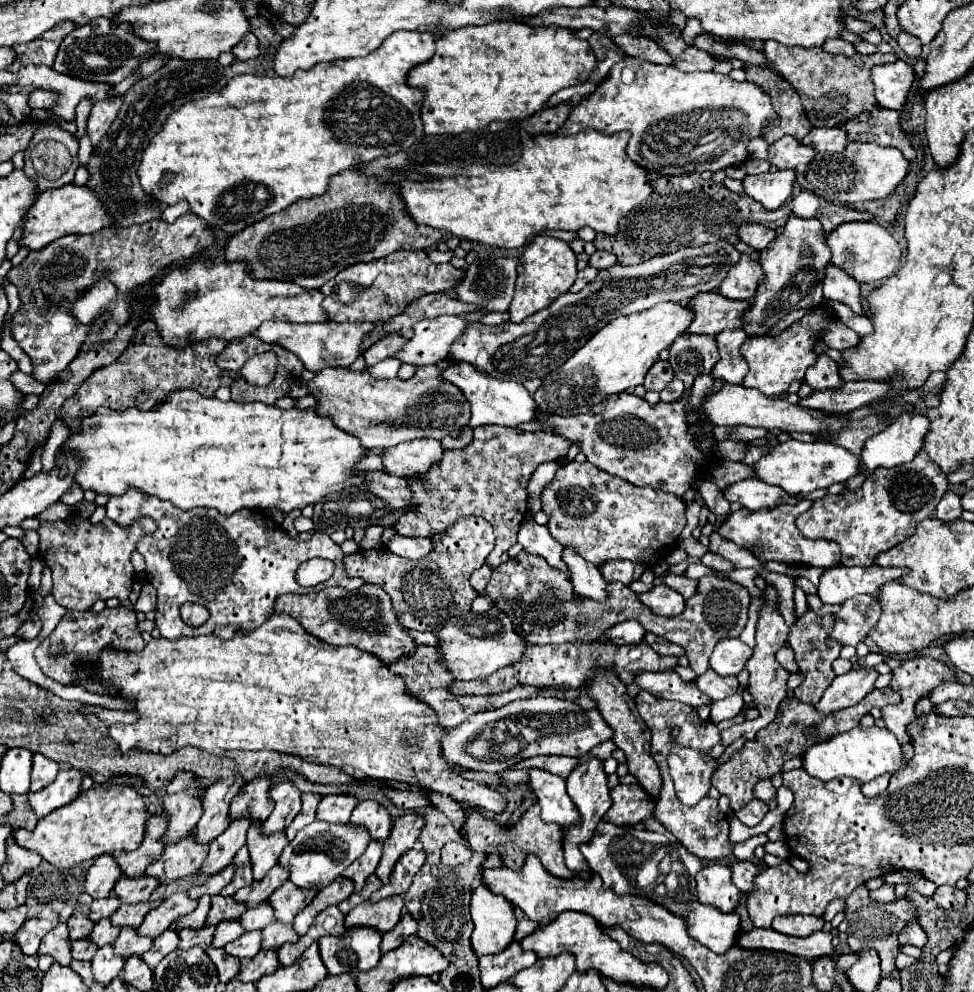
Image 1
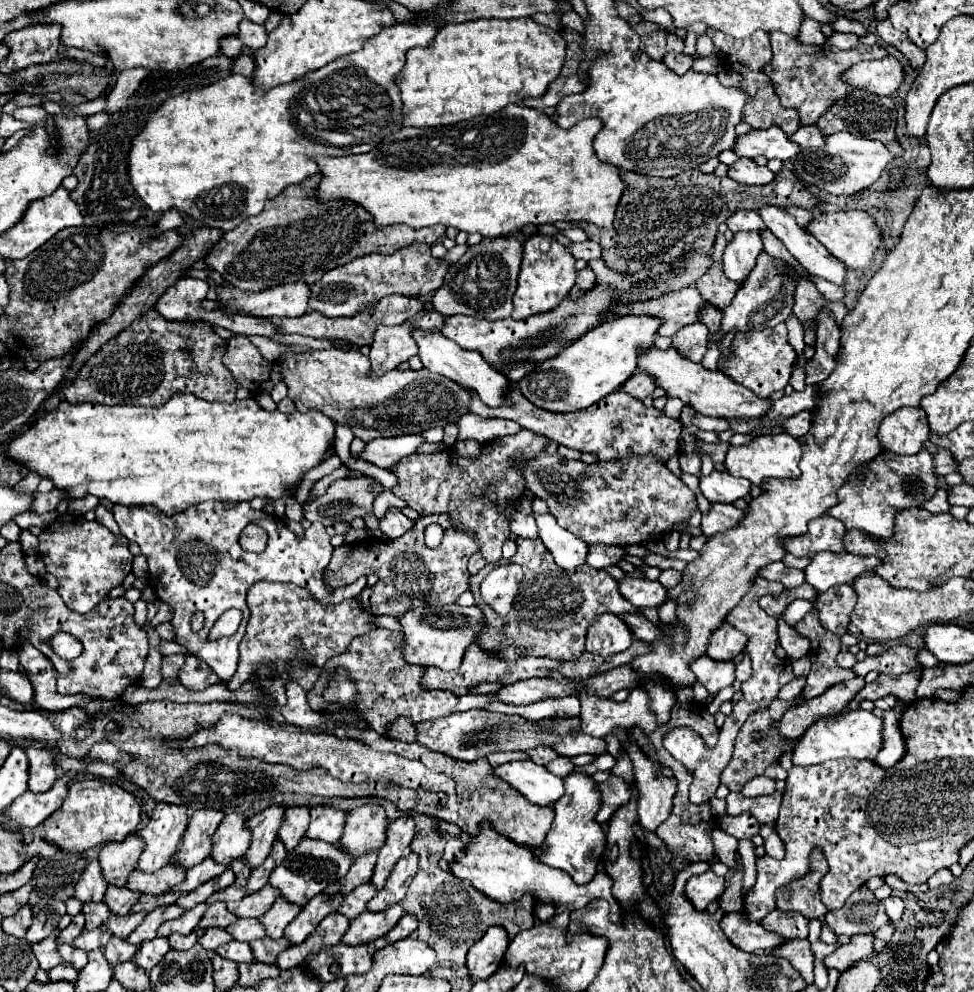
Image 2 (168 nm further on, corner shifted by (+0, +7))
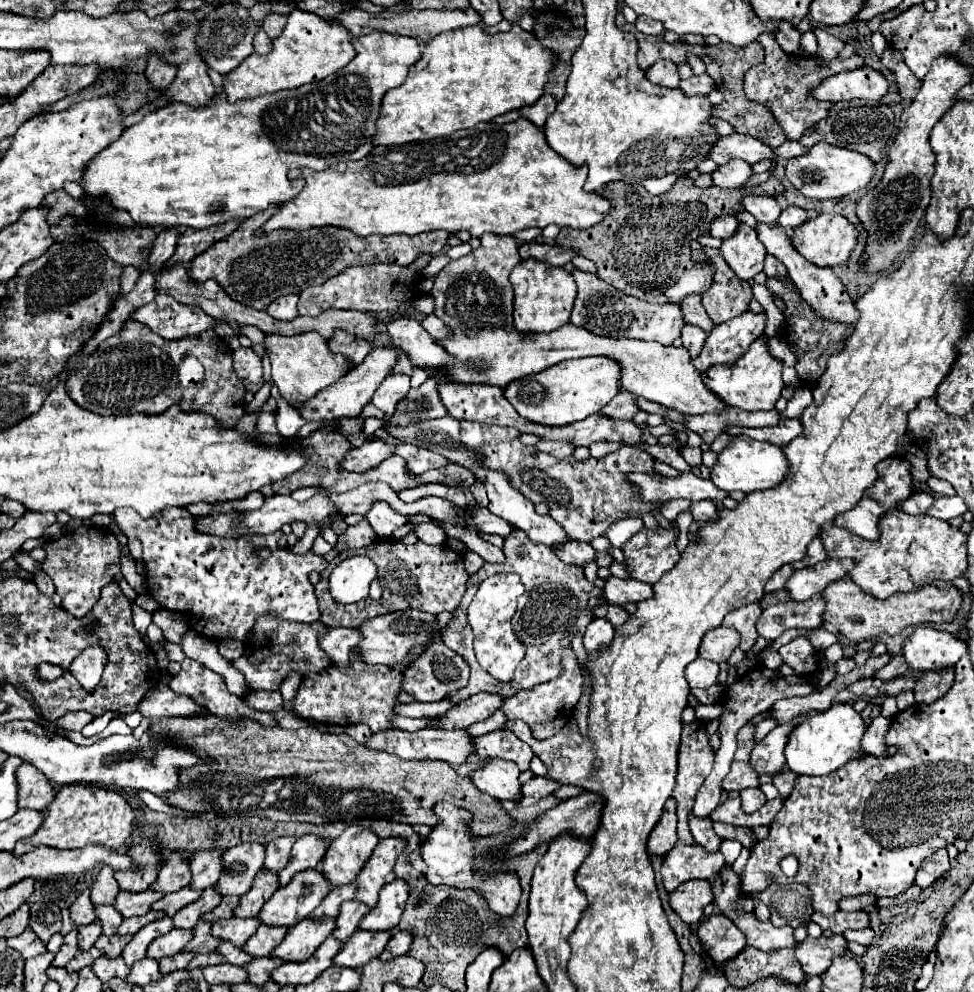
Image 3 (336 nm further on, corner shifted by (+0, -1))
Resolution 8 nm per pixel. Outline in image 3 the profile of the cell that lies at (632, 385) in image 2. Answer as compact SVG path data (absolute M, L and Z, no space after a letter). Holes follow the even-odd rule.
M621 390L607 406L603 406L603 410L599 414L607 416L607 418L617 418L617 420L633 420L633 416L639 412L635 398L631 392Z

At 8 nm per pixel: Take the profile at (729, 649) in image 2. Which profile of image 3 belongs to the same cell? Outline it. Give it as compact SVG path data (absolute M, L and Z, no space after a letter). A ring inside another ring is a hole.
M719 626L719 628L709 630L703 636L703 642L699 646L699 656L705 660L721 664L721 662L729 660L731 652L737 646L739 646L739 632L725 628L725 626Z

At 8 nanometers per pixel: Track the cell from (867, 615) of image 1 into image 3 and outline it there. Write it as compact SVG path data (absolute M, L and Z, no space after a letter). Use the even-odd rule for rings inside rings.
M809 598L807 602L789 600L775 606L767 606L757 620L757 632L767 642L773 642L789 628L801 630L821 628L823 608L825 608L823 598Z

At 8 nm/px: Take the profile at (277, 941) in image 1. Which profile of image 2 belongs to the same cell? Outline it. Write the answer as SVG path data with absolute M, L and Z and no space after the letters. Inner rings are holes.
M259 938L255 942L251 942L251 950L255 954L255 960L271 964L277 960L277 954L287 950L291 944L287 942L287 938L279 938L279 940L271 940L271 938Z

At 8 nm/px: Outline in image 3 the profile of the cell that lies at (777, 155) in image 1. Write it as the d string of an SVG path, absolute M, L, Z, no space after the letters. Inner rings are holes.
M729 134L729 136L719 136L715 140L715 146L711 146L707 158L713 160L715 164L725 164L731 158L741 158L747 164L755 164L765 158L773 158L775 152L759 142L753 136L743 136L743 134Z

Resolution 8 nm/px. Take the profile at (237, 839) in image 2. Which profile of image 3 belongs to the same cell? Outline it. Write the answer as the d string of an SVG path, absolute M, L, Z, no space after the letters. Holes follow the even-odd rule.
M205 850L205 852L195 852L191 860L191 888L193 890L205 890L213 888L215 882L219 880L219 874L223 870L221 862L221 850Z

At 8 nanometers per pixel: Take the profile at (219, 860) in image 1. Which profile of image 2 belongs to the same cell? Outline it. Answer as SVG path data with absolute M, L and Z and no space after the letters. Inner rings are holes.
M207 856L199 866L193 866L191 870L187 870L187 876L185 880L175 886L177 892L191 892L195 890L197 886L201 886L203 882L211 880L211 878L217 878L219 874L223 874L229 866L219 866L219 862L211 862L211 856Z

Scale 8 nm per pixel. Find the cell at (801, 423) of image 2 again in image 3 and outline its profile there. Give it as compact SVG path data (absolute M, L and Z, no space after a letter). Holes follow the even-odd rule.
M783 420L783 422L779 422L779 426L767 426L767 428L735 428L735 426L731 426L731 430L727 430L727 434L731 434L731 436L745 434L753 440L771 442L775 446L783 446L783 444L791 442L801 432L803 432L803 426L799 420Z

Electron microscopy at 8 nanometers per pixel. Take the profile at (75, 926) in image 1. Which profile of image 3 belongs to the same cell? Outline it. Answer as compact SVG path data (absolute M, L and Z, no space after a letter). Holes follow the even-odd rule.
M73 928L67 936L65 936L65 942L61 946L61 950L55 954L55 960L53 960L53 966L55 968L65 968L65 964L79 952L77 948L77 930Z

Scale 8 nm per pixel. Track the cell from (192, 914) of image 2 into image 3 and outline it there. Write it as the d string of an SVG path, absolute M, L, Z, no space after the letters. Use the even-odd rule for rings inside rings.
M173 928L169 934L163 934L159 938L155 938L149 948L147 948L147 958L159 960L163 956L171 956L181 952L191 940L191 930L177 930Z

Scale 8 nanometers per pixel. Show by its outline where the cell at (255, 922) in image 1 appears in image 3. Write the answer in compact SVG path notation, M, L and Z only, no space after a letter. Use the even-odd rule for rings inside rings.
M221 942L221 944L217 946L217 952L223 954L229 964L235 964L235 966L245 966L247 962L253 960L249 954L245 954L241 948L233 946L231 942Z

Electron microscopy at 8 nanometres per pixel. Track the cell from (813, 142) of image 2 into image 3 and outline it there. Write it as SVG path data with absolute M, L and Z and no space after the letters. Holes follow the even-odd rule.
M787 140L785 144L781 144L779 148L775 148L775 158L773 162L779 162L779 160L789 160L789 158L797 158L797 156L803 156L807 152L807 148L799 142L791 142Z

